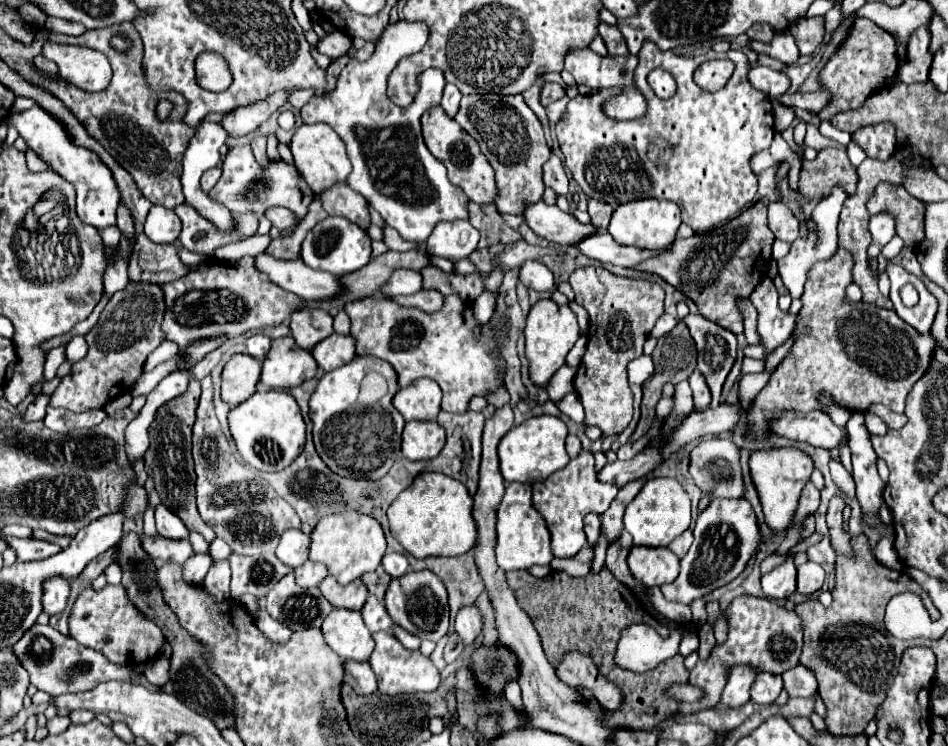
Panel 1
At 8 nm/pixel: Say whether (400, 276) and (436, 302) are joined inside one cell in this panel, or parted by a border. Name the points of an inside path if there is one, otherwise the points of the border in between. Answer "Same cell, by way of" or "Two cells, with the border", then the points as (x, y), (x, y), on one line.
Two cells, with the border (393, 299), (397, 296), (413, 295), (414, 293), (419, 293), (423, 289)

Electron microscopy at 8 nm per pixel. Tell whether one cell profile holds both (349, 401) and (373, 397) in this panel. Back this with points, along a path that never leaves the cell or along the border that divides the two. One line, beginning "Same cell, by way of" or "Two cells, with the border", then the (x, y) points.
Same cell, by way of (369, 400)

